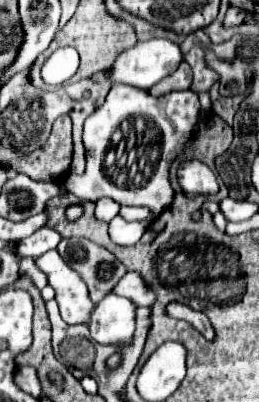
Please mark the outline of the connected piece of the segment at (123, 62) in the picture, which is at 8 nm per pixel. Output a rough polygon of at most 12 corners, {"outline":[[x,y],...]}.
{"outline":[[168,39],[120,53],[104,75],[112,85],[150,89],[174,73],[182,53]]}

